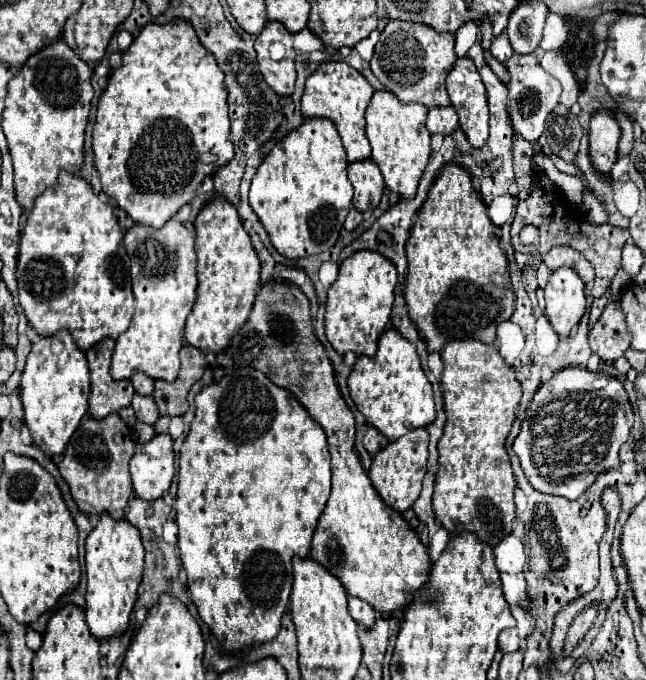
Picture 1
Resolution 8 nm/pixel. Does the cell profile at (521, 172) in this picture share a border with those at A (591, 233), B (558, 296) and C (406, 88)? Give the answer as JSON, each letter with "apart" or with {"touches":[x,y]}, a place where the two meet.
{"A":{"touches":[529,188]},"B":"apart","C":"apart"}

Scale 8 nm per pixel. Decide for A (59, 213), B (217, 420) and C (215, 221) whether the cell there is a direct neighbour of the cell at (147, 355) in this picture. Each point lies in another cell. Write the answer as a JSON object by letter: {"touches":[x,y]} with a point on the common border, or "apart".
{"A":{"touches":[130,319]},"B":"apart","C":{"touches":[196,285]}}

